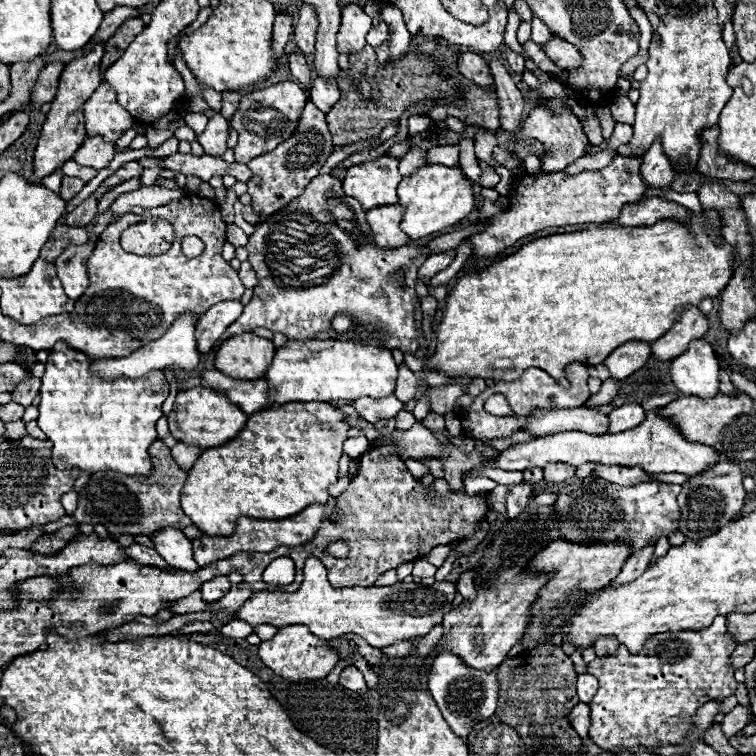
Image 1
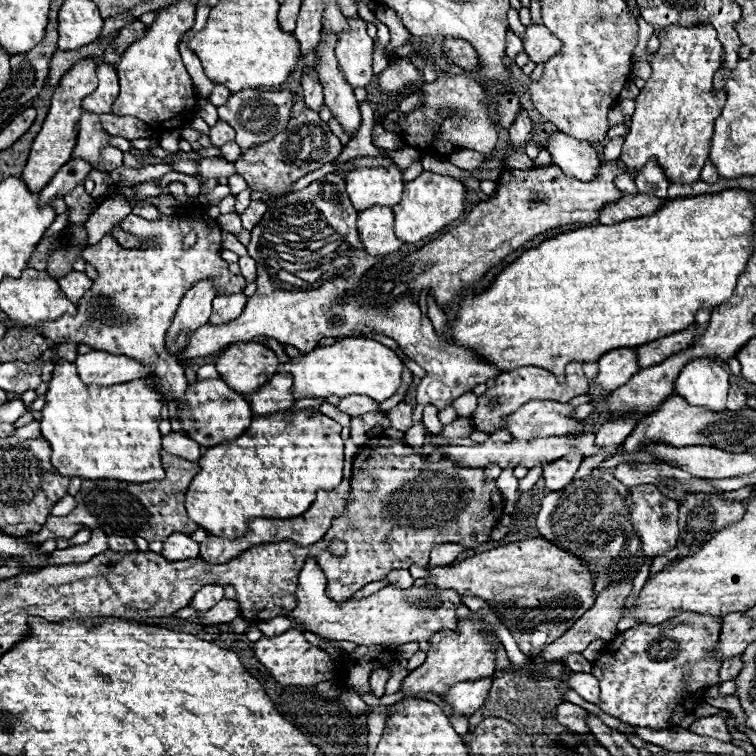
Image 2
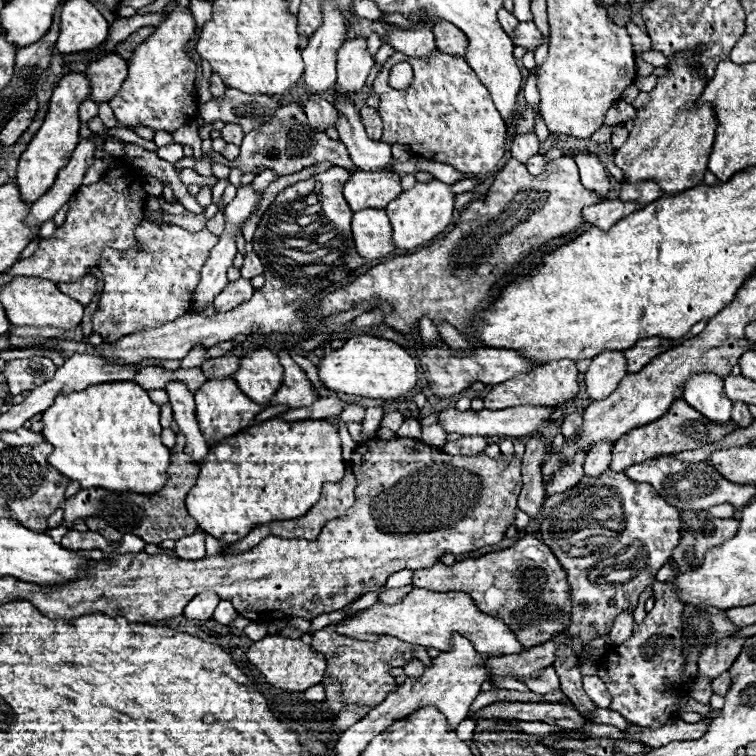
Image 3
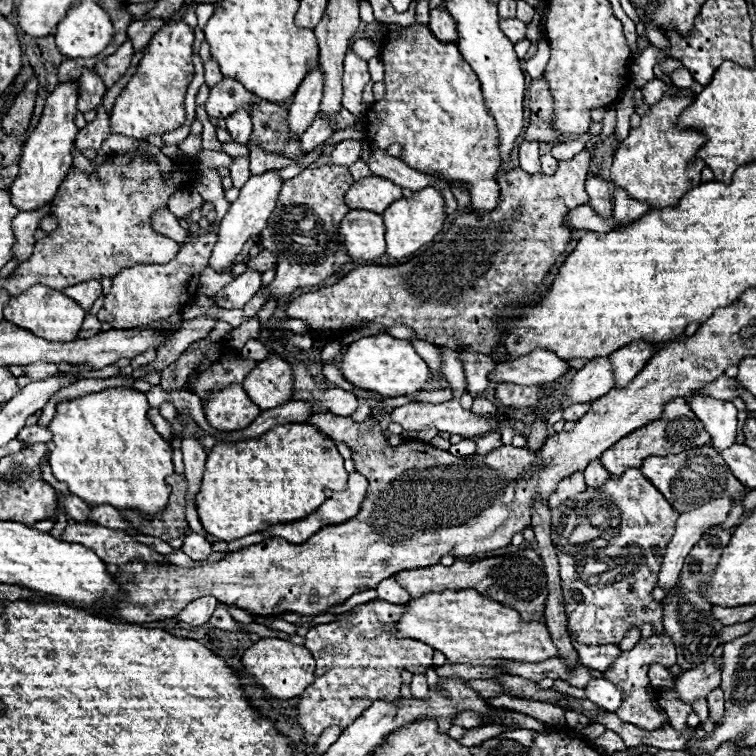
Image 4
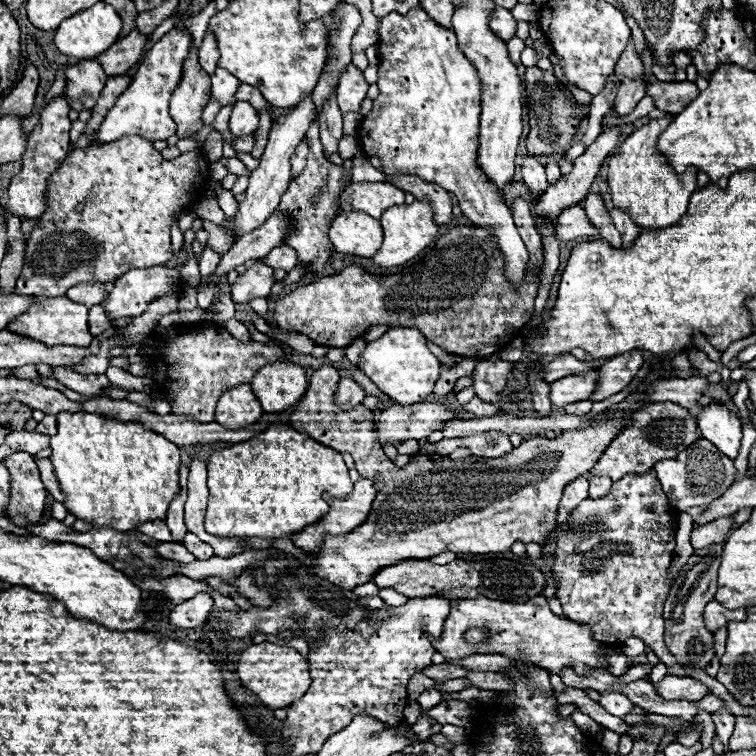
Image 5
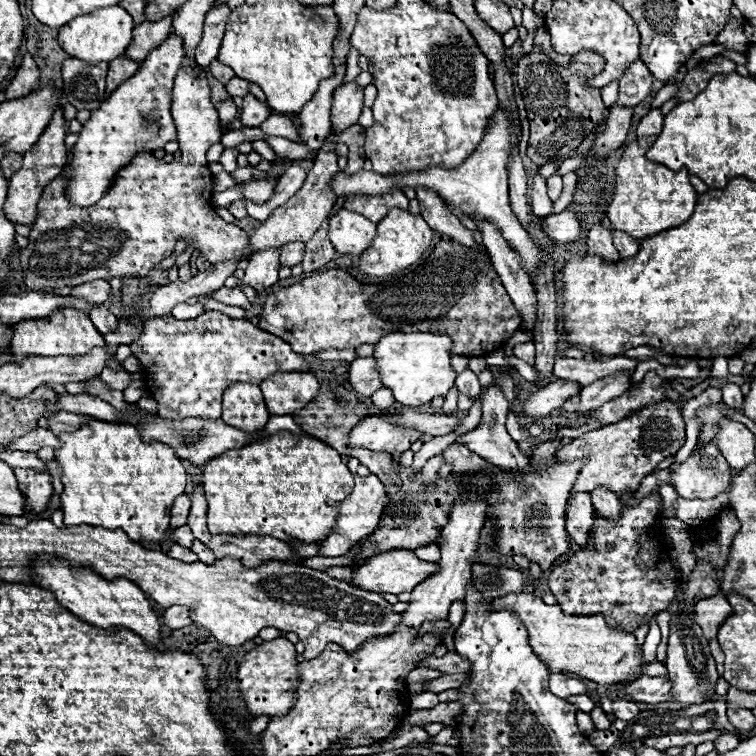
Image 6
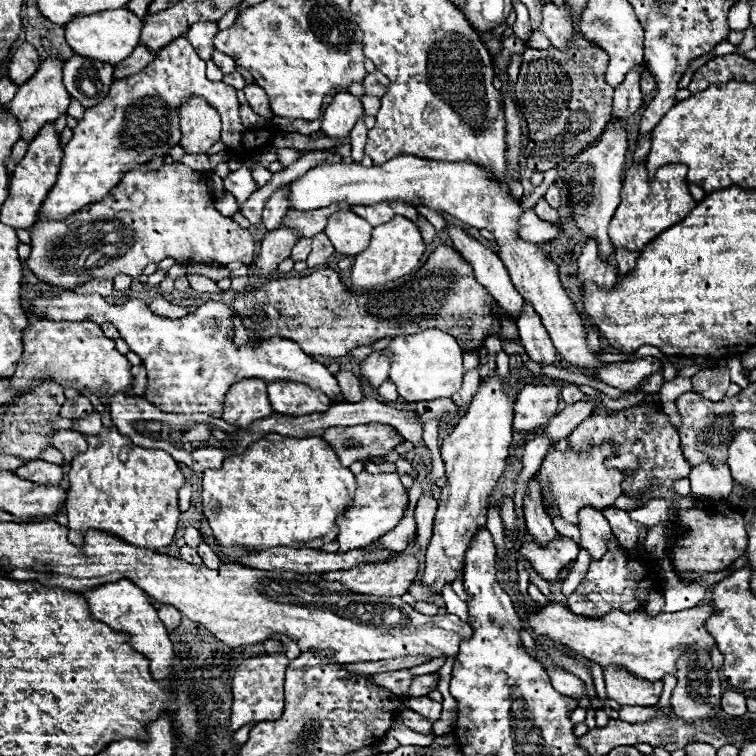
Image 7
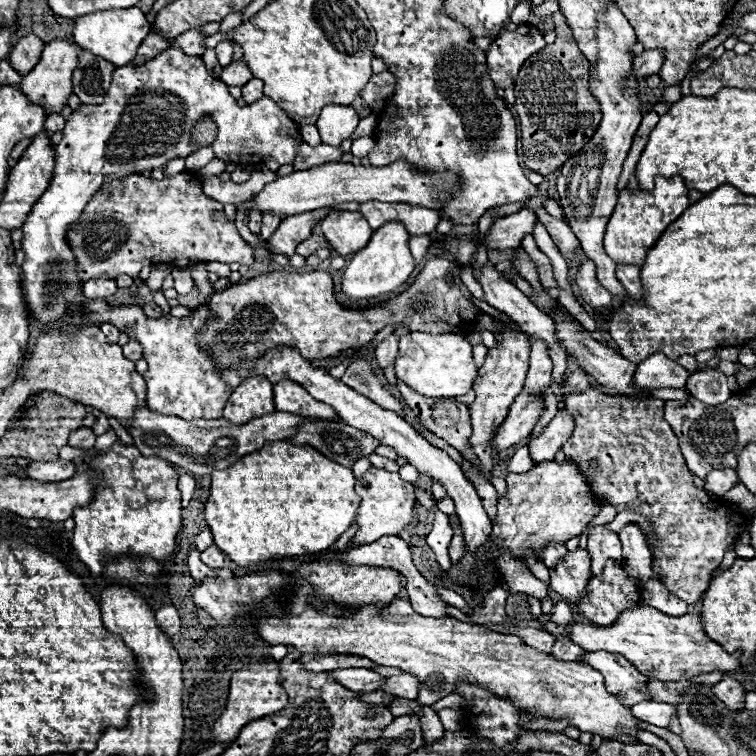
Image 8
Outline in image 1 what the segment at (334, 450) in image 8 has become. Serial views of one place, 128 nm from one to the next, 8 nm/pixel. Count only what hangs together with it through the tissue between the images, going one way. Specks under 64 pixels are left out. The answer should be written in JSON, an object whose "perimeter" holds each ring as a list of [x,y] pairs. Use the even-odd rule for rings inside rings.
{"perimeter":[[[586,406],[564,408],[564,410],[534,410],[530,416],[526,416],[526,424],[522,430],[534,436],[546,436],[560,430],[606,434],[608,416],[604,412],[596,412]]]}

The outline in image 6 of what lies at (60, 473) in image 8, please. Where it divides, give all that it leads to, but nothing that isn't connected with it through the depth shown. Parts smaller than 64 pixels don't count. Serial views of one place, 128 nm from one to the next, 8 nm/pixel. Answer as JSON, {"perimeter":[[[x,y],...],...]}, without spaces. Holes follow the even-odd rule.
{"perimeter":[[[14,468],[18,486],[28,498],[28,512],[38,514],[46,508],[50,496],[54,494],[52,476],[48,472],[38,472],[34,468]]]}

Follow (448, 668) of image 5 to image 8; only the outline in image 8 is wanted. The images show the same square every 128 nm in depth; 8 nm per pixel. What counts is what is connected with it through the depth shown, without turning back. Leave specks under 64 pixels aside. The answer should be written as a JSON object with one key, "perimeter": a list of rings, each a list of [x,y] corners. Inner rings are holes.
{"perimeter":[[[338,668],[330,670],[328,674],[332,674],[342,686],[348,686],[348,690],[354,692],[374,692],[382,684],[382,676],[366,668]]]}

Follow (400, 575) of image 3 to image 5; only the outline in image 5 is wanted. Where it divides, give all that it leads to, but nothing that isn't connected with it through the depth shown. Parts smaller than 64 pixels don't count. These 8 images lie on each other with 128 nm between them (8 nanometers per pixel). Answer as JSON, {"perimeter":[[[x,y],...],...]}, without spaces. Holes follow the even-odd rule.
{"perimeter":[[[382,588],[382,590],[380,590],[380,598],[382,598],[386,604],[390,604],[390,606],[402,606],[402,604],[404,604],[404,596],[398,594],[398,592],[394,592],[392,588]]]}

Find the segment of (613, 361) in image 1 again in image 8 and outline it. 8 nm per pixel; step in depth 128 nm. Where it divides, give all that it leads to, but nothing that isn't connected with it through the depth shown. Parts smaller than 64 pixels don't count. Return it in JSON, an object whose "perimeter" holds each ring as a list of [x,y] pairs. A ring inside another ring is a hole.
{"perimeter":[[[526,390],[518,394],[514,404],[508,410],[506,420],[502,426],[496,430],[492,438],[492,448],[504,450],[510,448],[512,444],[518,444],[520,440],[528,438],[530,432],[534,430],[538,418],[544,412],[544,400],[530,396]]]}

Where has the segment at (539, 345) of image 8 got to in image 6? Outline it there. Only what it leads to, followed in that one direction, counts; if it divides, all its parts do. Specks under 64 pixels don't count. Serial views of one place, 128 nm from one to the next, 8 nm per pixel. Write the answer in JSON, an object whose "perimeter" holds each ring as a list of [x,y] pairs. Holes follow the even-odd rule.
{"perimeter":[[[478,220],[476,224],[482,232],[484,248],[490,254],[492,266],[498,272],[508,296],[512,298],[516,310],[522,316],[522,330],[534,332],[538,302],[536,302],[534,288],[528,282],[528,274],[522,270],[520,256],[506,244],[506,240],[500,236],[500,232],[492,224],[484,220]]]}

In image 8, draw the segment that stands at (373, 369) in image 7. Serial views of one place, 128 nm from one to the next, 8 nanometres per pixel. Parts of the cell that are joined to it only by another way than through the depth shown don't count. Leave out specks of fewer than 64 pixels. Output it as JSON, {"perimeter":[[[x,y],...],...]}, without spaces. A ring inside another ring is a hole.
{"perimeter":[[[392,334],[376,346],[378,368],[386,368],[388,364],[392,364],[396,360],[396,354],[398,354],[398,336]]]}

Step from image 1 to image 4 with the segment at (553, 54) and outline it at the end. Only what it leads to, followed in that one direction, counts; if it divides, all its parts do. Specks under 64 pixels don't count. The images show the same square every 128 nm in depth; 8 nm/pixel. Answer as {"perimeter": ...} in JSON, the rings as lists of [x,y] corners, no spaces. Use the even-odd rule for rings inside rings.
{"perimeter":[[[502,18],[502,20],[500,20],[500,30],[502,30],[512,42],[518,42],[518,40],[524,40],[524,38],[526,38],[526,24],[520,22],[518,18]]]}

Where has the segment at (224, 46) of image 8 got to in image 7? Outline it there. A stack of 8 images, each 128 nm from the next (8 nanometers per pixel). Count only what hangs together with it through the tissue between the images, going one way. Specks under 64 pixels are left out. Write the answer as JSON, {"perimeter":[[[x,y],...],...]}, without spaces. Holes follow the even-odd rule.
{"perimeter":[[[218,50],[212,52],[212,60],[216,62],[216,66],[218,66],[224,74],[228,74],[228,72],[232,72],[232,70],[236,68],[236,62],[232,62],[232,58],[228,58],[228,54],[220,54]]]}

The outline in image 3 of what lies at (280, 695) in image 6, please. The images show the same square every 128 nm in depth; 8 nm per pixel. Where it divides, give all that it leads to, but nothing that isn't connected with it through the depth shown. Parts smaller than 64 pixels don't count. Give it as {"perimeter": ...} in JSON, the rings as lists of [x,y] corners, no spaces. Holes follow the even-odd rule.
{"perimeter":[[[266,636],[258,642],[254,642],[248,650],[248,660],[260,670],[260,674],[272,684],[274,688],[282,690],[294,690],[294,692],[304,692],[310,686],[316,686],[322,682],[324,672],[326,672],[326,660],[324,654],[316,654],[308,644],[302,640],[290,640],[284,636]]]}

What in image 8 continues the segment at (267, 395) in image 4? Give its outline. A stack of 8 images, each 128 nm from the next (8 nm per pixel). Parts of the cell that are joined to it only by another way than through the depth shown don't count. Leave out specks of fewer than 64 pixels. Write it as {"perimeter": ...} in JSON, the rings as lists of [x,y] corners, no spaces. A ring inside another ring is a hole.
{"perimeter":[[[282,380],[282,382],[274,384],[274,406],[278,412],[340,422],[338,414],[328,404],[314,400],[300,384],[296,384],[292,380]]]}

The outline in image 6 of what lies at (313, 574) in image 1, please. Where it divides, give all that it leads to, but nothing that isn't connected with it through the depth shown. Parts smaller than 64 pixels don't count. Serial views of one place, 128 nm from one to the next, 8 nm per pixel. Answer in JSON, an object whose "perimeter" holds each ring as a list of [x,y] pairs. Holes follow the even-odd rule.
{"perimeter":[[[506,594],[492,602],[492,610],[512,610],[520,616],[528,630],[532,650],[550,666],[552,672],[572,672],[584,680],[598,684],[622,684],[632,676],[640,678],[644,670],[642,648],[634,632],[626,632],[620,626],[610,628],[602,614],[572,616],[564,614],[558,604],[544,604],[534,594]]]}

